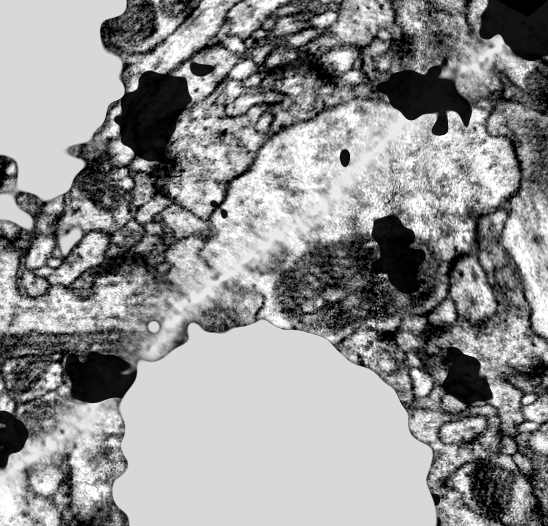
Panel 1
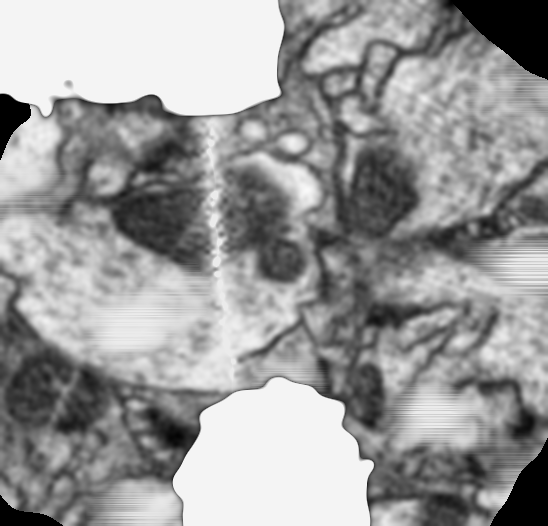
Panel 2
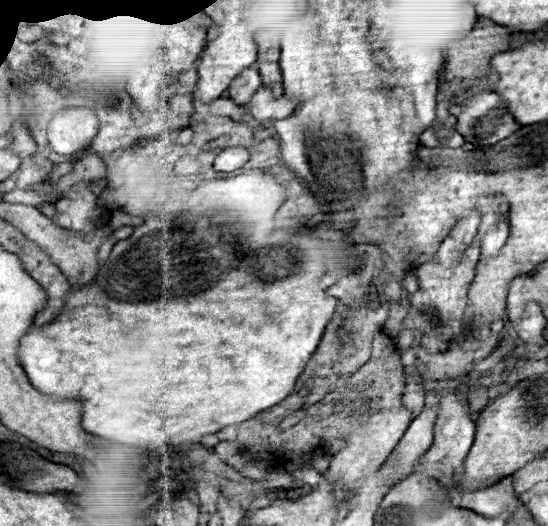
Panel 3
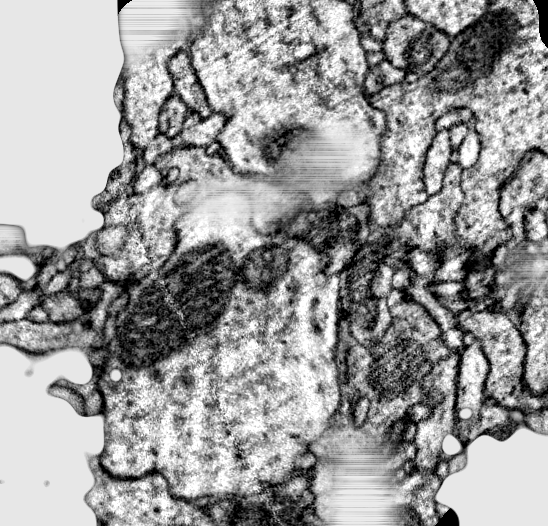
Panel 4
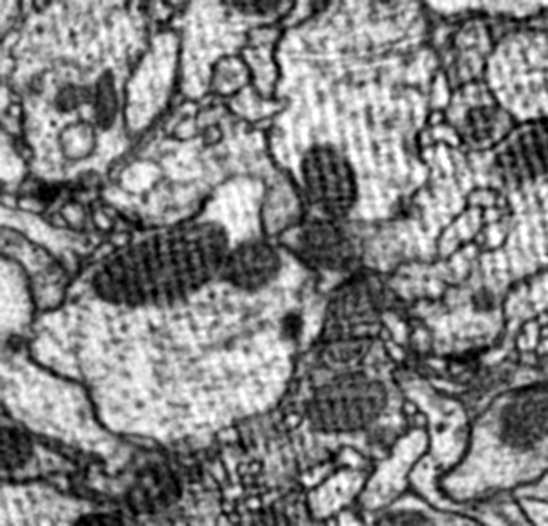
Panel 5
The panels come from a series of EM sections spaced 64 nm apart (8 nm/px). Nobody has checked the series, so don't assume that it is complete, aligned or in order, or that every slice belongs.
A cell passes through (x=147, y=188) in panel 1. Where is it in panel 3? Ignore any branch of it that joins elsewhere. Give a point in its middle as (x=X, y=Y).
(x=404, y=338)

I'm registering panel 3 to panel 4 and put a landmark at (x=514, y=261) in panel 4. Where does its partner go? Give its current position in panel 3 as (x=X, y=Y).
(x=499, y=354)

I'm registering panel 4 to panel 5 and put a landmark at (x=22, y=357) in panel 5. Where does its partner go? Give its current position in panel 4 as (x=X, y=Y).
(x=100, y=472)

